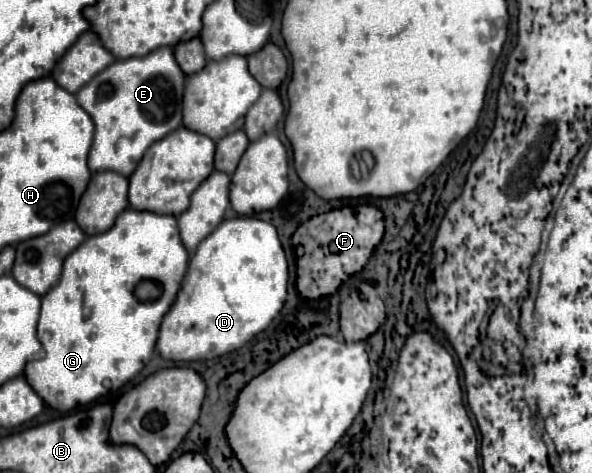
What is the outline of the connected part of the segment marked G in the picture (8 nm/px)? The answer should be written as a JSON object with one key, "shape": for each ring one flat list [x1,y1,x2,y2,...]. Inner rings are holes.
{"shape":[[127,208,117,216,111,230,89,236,75,252,65,258,61,280,41,298,43,306,37,336,45,356,41,360,31,360,25,366,25,380,31,384,31,388,35,388,35,392,39,392,39,396,51,408,69,412,79,406,87,406,93,400,127,384,155,350,159,324,177,296,187,262,189,254,181,244,175,216],[159,280,161,294,157,298,141,300,135,296,135,288,141,282,153,282,159,286]]}

